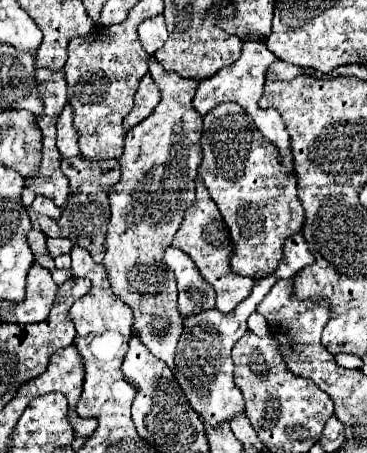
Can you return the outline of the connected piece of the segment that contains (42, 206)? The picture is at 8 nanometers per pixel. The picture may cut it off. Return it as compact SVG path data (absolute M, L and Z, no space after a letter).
M36 196L36 200L32 202L32 208L40 214L46 214L46 216L54 218L54 220L58 220L60 214L62 214L62 208L58 208L50 198L44 198L44 196Z

